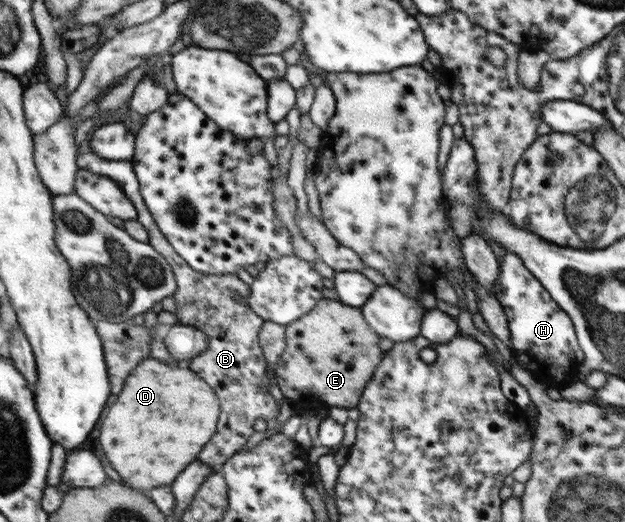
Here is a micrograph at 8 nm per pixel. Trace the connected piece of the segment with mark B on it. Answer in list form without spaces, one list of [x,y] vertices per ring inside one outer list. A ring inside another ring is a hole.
[[[83,142],[77,154],[78,165],[82,169],[93,171],[95,174],[111,177],[124,186],[124,192],[133,202],[137,211],[135,218],[148,234],[150,247],[155,248],[169,262],[176,280],[176,290],[171,296],[175,301],[175,310],[172,313],[177,317],[178,324],[197,327],[207,335],[207,348],[196,357],[184,364],[190,371],[196,372],[218,396],[220,403],[220,419],[216,433],[209,439],[202,449],[199,460],[217,470],[229,457],[232,457],[246,443],[254,430],[254,419],[262,418],[264,421],[276,417],[278,407],[270,393],[266,391],[266,377],[264,377],[264,358],[257,335],[260,333],[264,321],[248,307],[240,297],[249,295],[248,284],[238,279],[237,275],[204,275],[194,271],[173,250],[173,246],[161,234],[154,221],[152,213],[143,203],[139,192],[139,185],[129,160],[110,161],[98,155],[90,143]],[[264,379],[264,387],[262,387]]]

